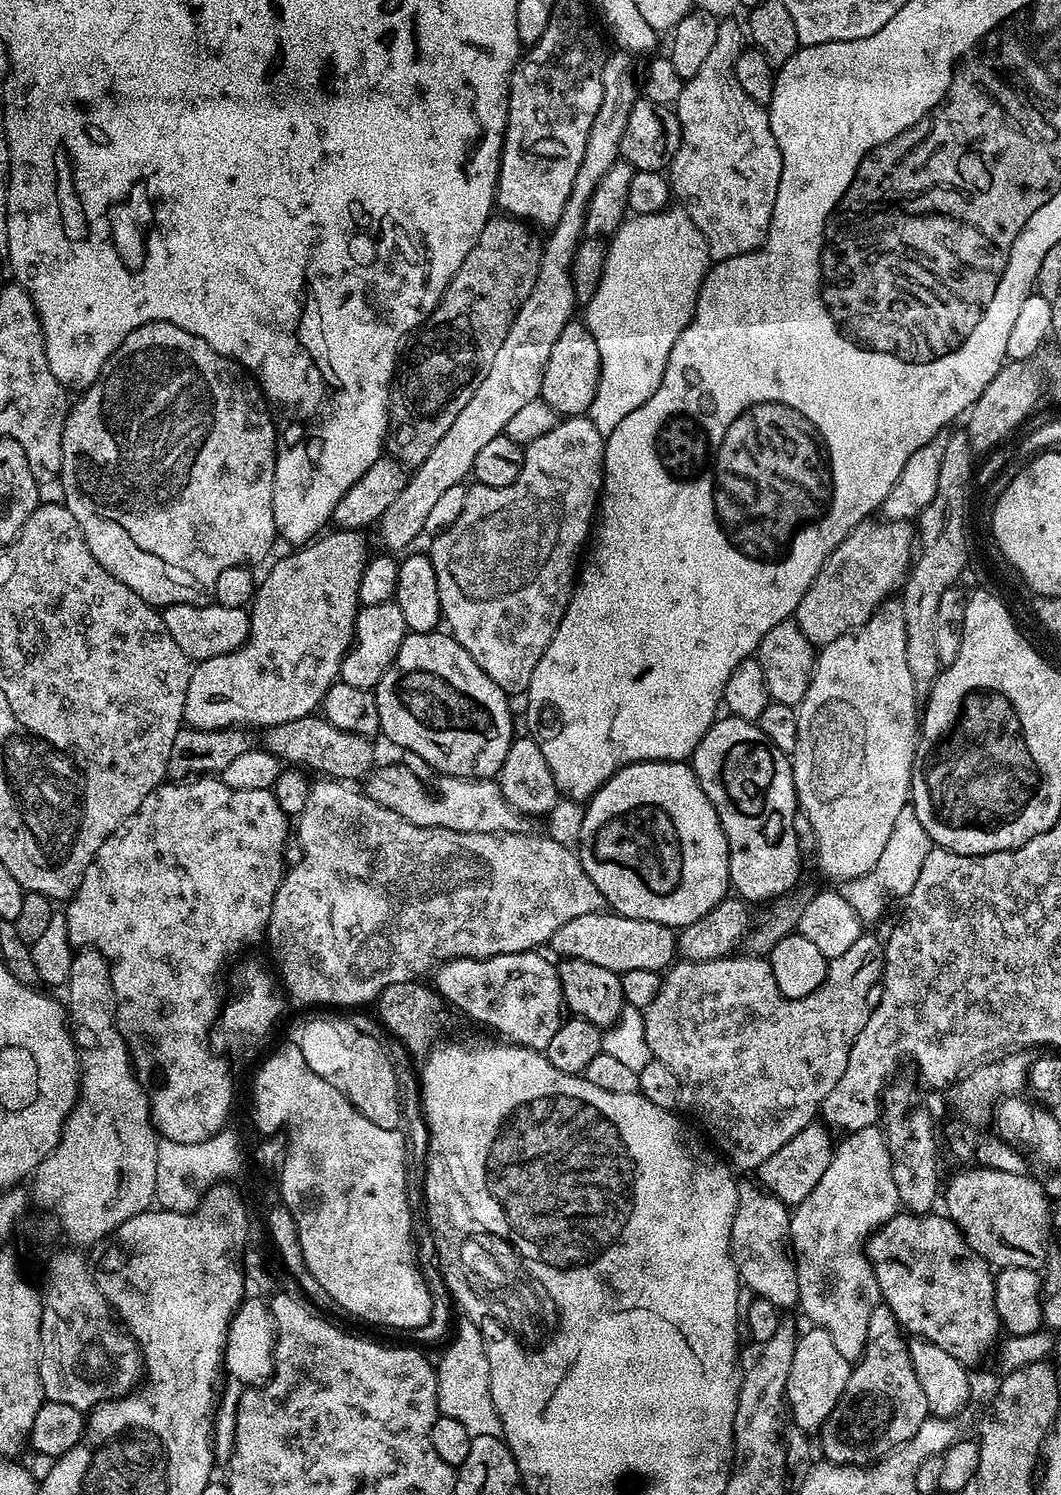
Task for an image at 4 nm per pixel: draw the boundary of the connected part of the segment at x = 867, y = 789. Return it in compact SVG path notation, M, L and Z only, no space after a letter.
M889 598L876 609L875 614L855 632L838 638L834 642L823 645L816 657L816 665L810 678L810 686L806 690L806 698L798 706L798 746L790 753L792 761L792 777L796 787L798 808L810 820L817 839L815 863L820 863L820 872L832 880L847 882L859 880L867 876L878 862L882 850L886 850L886 841L894 830L894 822L898 822L898 814L909 807L912 794L912 773L916 759L916 745L918 743L918 697L914 690L914 678L910 678L910 666L906 663L906 618L902 614L899 599Z

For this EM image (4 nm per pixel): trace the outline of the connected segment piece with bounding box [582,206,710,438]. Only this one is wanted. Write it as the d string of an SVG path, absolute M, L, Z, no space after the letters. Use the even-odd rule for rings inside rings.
M672 206L665 211L645 216L632 216L625 219L618 231L612 233L604 254L604 273L594 290L594 298L590 298L590 302L583 309L584 316L582 316L583 323L587 324L590 334L594 334L594 342L598 344L598 358L600 359L598 390L590 410L586 413L588 419L594 422L594 426L598 426L598 434L607 438L614 430L614 426L618 426L618 422L622 422L622 418L626 418L626 414L634 414L634 410L638 410L638 406L642 406L642 402L646 402L654 394L654 390L658 390L662 376L666 374L666 366L670 362L670 352L674 350L674 342L678 342L682 330L686 330L686 326L692 320L692 315L696 309L696 295L700 292L704 275L708 272L709 267L710 257L706 238L702 238L698 226L694 226L694 222L690 222L688 215L679 207Z

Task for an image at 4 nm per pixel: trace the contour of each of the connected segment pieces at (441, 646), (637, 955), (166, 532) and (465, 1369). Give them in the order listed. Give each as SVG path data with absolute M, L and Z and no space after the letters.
M437 630L434 632L409 632L405 636L398 654L394 658L392 665L382 674L382 678L376 683L374 689L376 701L378 702L378 718L380 719L380 731L383 739L388 739L390 743L397 744L397 749L405 752L418 754L418 758L426 758L426 762L437 773L446 776L464 776L467 780L486 780L495 777L499 773L502 762L506 762L506 750L510 750L514 739L512 733L512 708L508 705L509 693L503 692L490 677L466 654L464 647L450 634Z
M611 910L582 914L582 918L570 918L550 941L550 948L560 958L582 958L582 962L594 962L594 966L606 966L606 970L629 972L630 970L654 970L663 973L677 959L677 933L664 924L646 922L642 918L618 916Z
M165 320L138 326L106 358L98 378L89 388L79 393L80 401L73 403L68 410L62 430L62 466L58 485L64 491L62 503L74 514L90 554L114 574L134 594L138 594L148 604L167 606L169 604L211 604L214 600L214 586L222 570L230 566L256 566L259 560L268 556L272 543L277 543L278 533L274 522L274 474L276 473L276 422L270 405L264 398L259 384L252 379L244 367L228 356L218 354L202 338L182 330Z
M461 1315L455 1321L456 1337L440 1356L436 1369L436 1406L439 1415L462 1422L470 1435L490 1434L500 1436L500 1415L494 1410L494 1398L490 1398L490 1362L486 1358L486 1346L479 1323L473 1317Z

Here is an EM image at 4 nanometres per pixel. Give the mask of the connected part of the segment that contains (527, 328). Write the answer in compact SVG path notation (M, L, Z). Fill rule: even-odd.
M616 50L612 56L609 55L604 62L604 90L602 94L602 106L598 108L598 114L594 118L594 126L590 126L590 138L586 138L586 154L582 154L582 166L578 166L578 178L574 178L574 190L570 190L570 198L562 210L562 218L547 233L548 241L543 241L540 249L540 265L538 266L538 279L534 282L534 290L522 302L514 322L510 322L510 330L506 330L506 338L502 341L502 346L498 350L494 363L490 365L490 374L482 381L482 386L478 386L478 391L470 402L466 402L465 408L458 413L458 418L450 425L450 430L442 434L438 446L426 454L426 458L421 464L415 465L414 471L409 475L408 481L404 483L403 490L386 506L386 510L381 514L378 521L380 528L380 540L385 544L387 551L392 554L400 554L415 542L419 536L422 536L426 526L426 518L430 515L430 509L438 503L439 496L450 486L464 484L472 476L472 467L474 458L484 447L492 441L504 435L506 422L518 414L518 410L524 409L530 402L534 402L540 395L542 378L546 374L546 362L550 362L550 350L554 350L554 342L558 342L558 334L573 319L572 311L578 308L576 295L572 286L572 263L574 254L578 250L581 240L585 239L584 234L584 215L586 206L590 202L590 194L594 194L594 186L602 182L602 174L614 166L614 162L620 159L620 143L622 142L622 133L626 130L626 118L630 118L630 110L638 98L638 76L632 73L633 57L628 52Z

